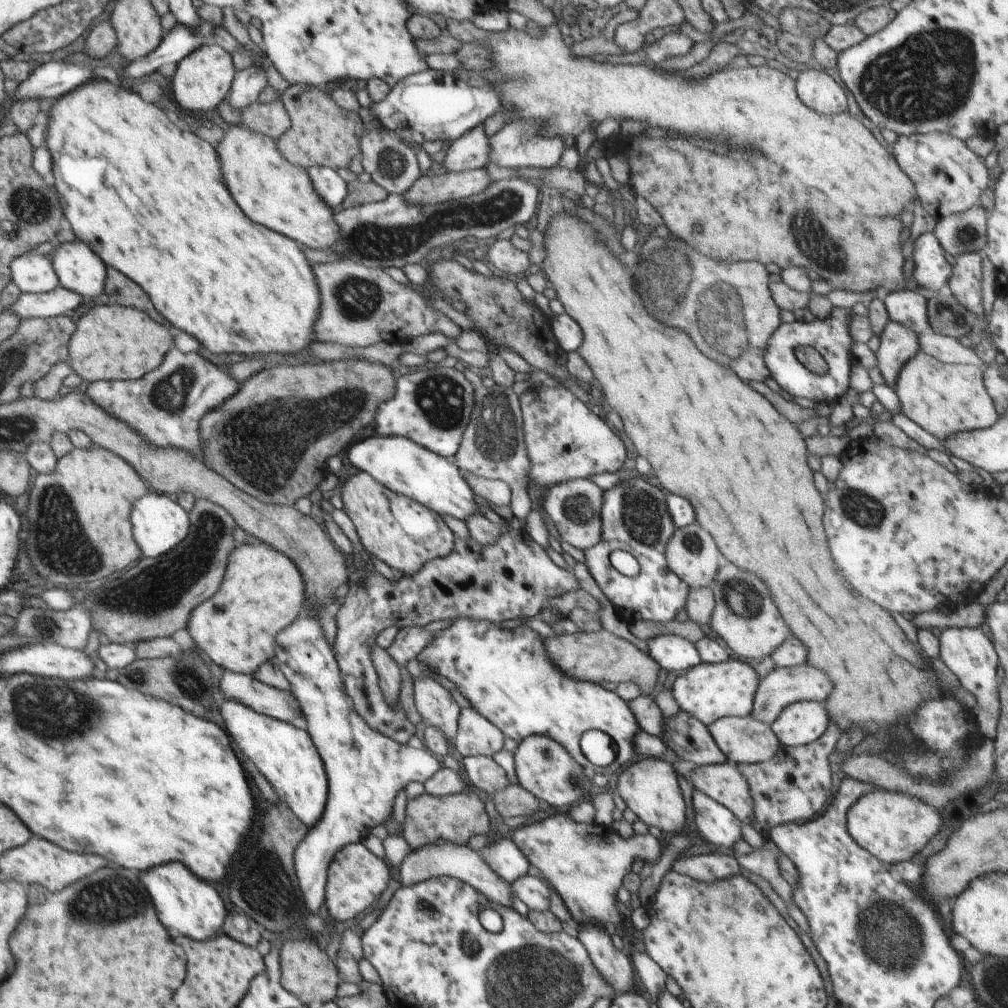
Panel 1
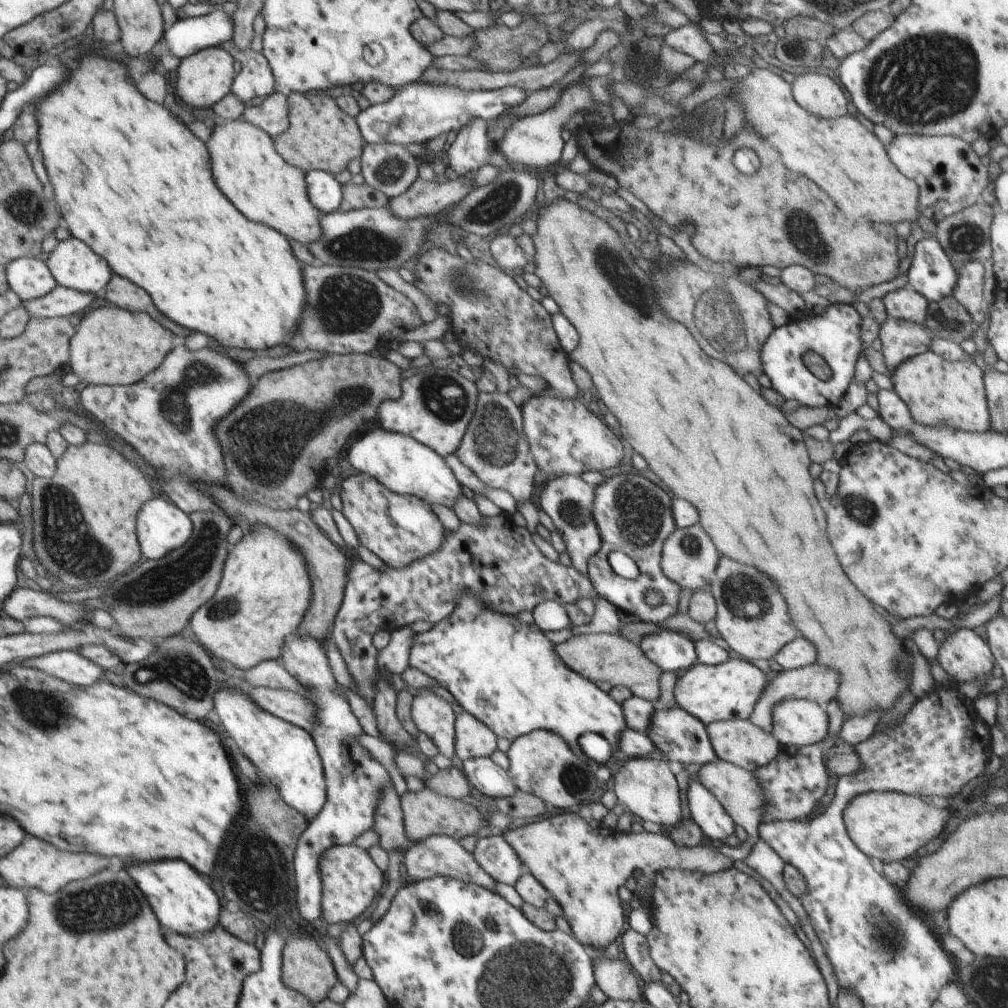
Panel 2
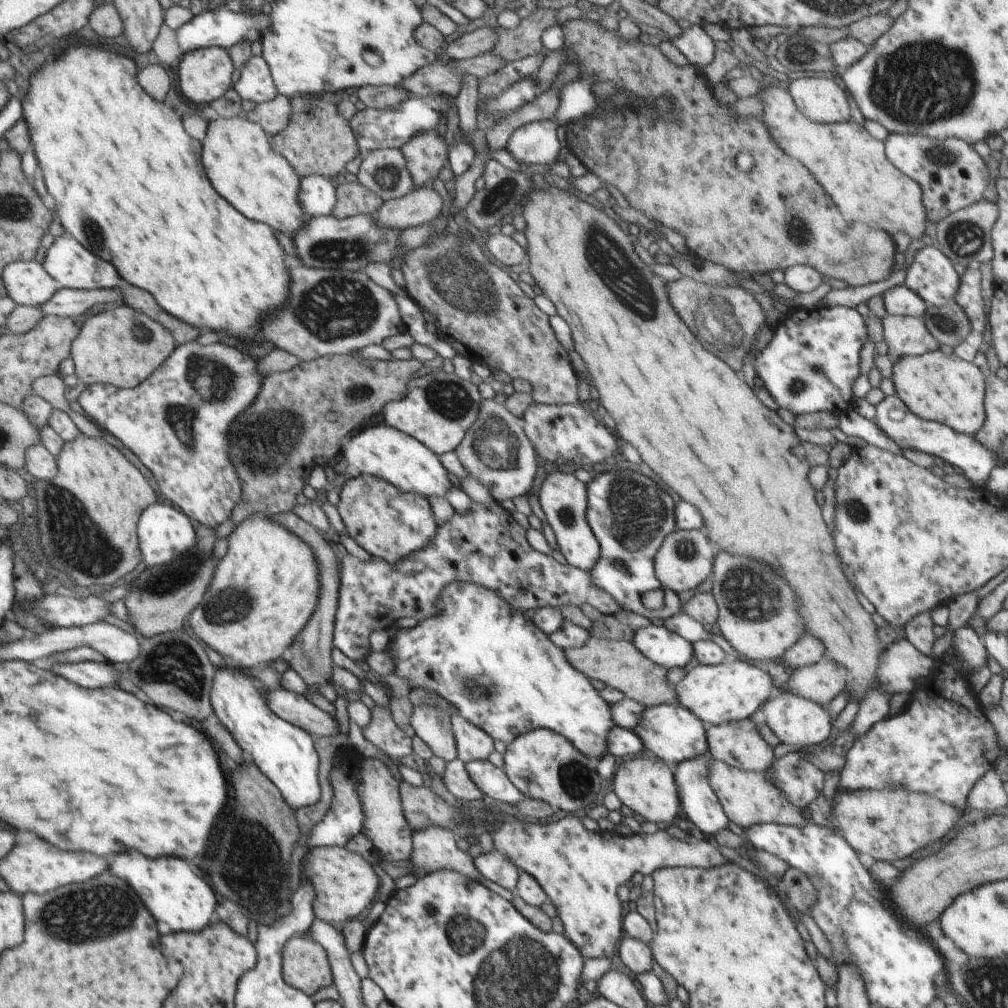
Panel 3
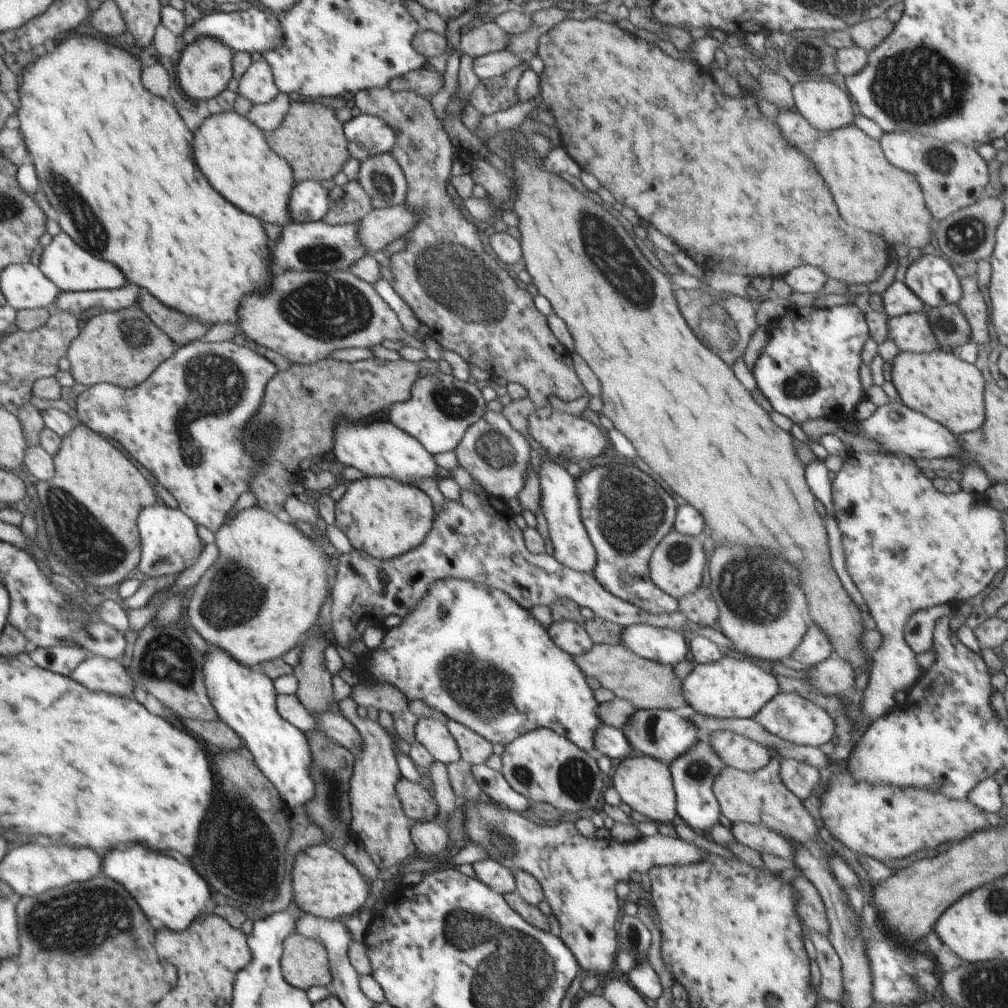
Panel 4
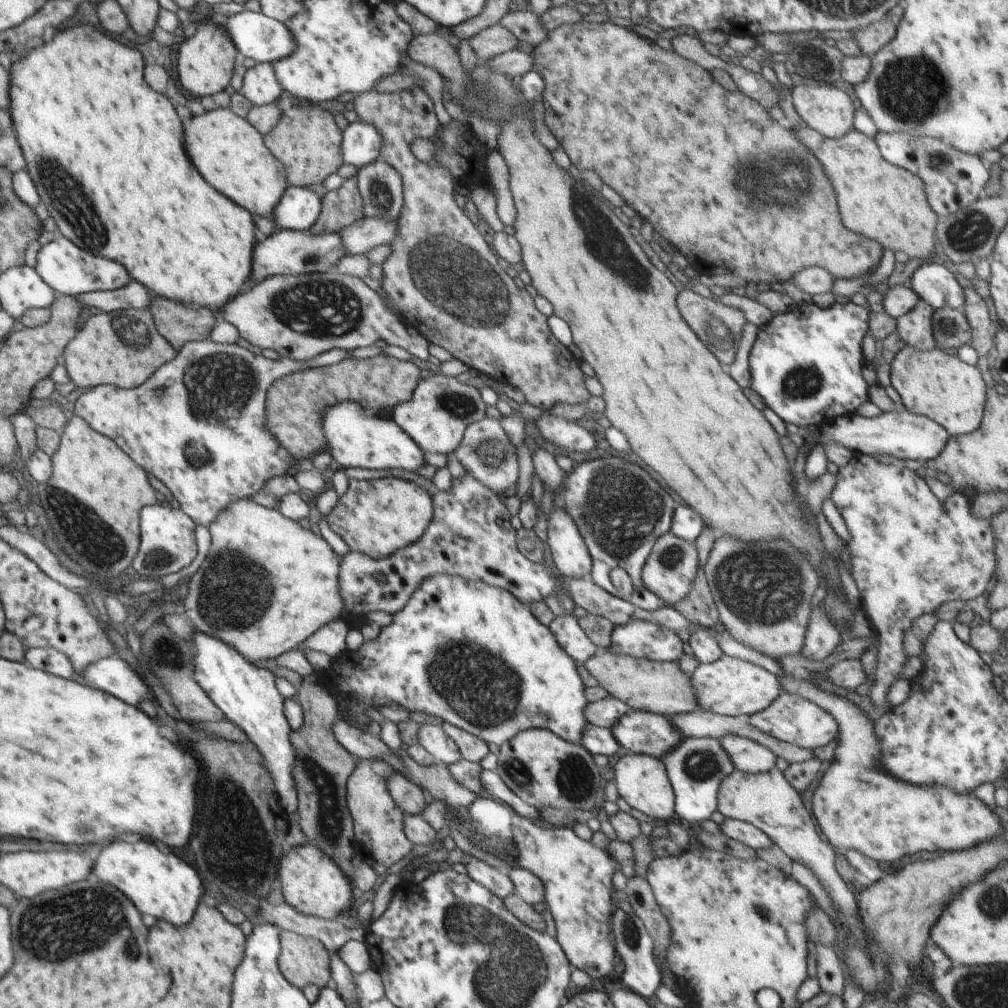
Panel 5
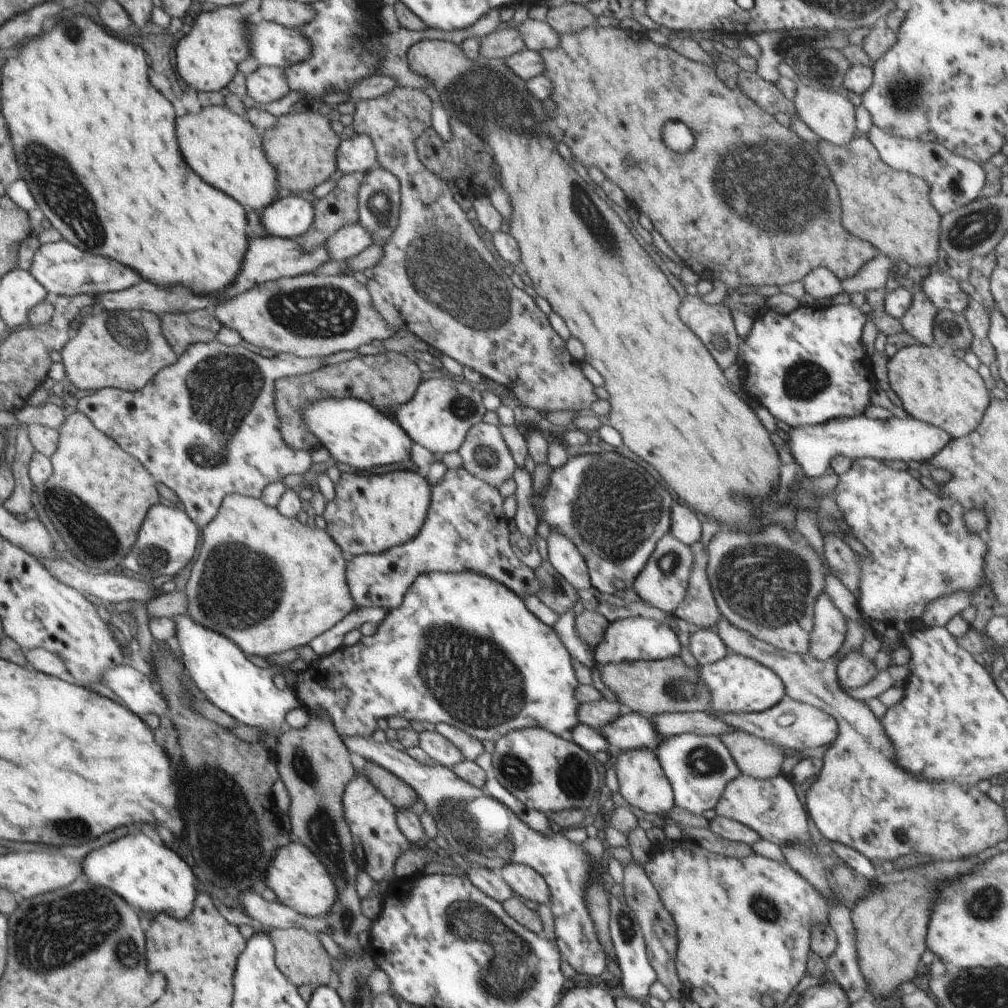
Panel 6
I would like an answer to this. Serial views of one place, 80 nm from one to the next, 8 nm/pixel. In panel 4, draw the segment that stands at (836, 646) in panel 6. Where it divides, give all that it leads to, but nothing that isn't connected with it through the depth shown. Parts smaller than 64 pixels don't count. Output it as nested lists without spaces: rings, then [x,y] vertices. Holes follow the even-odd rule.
[[[810,626],[802,644],[794,649],[791,654],[796,662],[801,662],[806,668],[816,667],[822,660],[826,660],[832,654],[832,644],[826,638],[826,634],[820,632],[818,626]]]

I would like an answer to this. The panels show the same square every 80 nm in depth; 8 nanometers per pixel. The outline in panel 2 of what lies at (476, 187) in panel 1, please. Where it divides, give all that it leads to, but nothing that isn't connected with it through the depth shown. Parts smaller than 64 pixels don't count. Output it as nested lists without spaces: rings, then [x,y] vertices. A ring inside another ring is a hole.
[[[418,177],[404,194],[389,199],[389,211],[404,220],[438,215],[456,206],[476,186],[475,179],[440,184]]]

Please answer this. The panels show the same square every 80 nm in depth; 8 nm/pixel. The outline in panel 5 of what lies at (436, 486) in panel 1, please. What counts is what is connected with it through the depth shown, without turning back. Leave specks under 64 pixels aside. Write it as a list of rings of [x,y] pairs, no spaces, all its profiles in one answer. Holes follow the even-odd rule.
[[[340,401],[329,406],[321,416],[321,427],[326,439],[326,449],[342,466],[368,468],[368,470],[410,470],[416,472],[425,464],[421,448],[400,428],[394,419],[376,416],[354,401]]]

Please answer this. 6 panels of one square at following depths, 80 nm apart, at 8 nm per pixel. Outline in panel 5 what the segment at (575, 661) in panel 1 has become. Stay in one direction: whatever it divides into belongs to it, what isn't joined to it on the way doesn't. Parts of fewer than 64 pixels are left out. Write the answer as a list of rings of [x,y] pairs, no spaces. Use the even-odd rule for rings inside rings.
[[[598,648],[596,654],[583,665],[599,685],[608,691],[610,697],[621,700],[630,709],[668,717],[700,707],[691,684],[691,677],[680,669],[676,661],[651,661]]]

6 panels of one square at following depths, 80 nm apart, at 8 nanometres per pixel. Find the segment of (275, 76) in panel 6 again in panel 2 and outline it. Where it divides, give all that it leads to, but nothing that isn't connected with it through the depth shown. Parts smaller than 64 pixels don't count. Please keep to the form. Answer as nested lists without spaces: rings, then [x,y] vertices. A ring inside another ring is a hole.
[[[233,40],[221,45],[230,51],[236,61],[239,61],[240,72],[235,76],[231,86],[234,93],[245,105],[256,96],[266,98],[273,95],[275,90],[275,80],[263,53],[253,51],[251,48],[240,51],[240,47],[233,46]]]

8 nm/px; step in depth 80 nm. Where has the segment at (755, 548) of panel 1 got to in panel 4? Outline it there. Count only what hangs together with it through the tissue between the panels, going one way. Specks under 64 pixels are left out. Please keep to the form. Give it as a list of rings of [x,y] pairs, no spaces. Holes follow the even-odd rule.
[[[520,136],[516,138],[518,142],[518,154],[516,154],[516,162],[513,162],[515,168],[515,196],[512,200],[512,208],[518,214],[520,220],[520,244],[522,244],[522,256],[524,256],[524,264],[526,264],[526,272],[530,272],[530,276],[534,278],[534,286],[538,288],[538,292],[542,296],[546,296],[554,308],[554,312],[568,324],[568,330],[574,338],[574,351],[584,358],[584,362],[592,368],[592,372],[598,376],[600,386],[602,386],[602,394],[600,398],[603,402],[603,407],[599,414],[606,416],[612,420],[614,428],[618,428],[636,448],[638,456],[650,466],[650,470],[654,474],[658,474],[674,494],[678,494],[680,498],[684,498],[688,504],[692,504],[704,518],[706,526],[712,530],[712,540],[716,544],[736,544],[736,546],[750,546],[750,548],[768,548],[774,552],[780,552],[786,560],[794,560],[796,566],[800,566],[802,570],[802,588],[806,590],[806,598],[808,598],[808,606],[810,606],[810,616],[812,620],[826,632],[826,636],[830,638],[834,652],[841,659],[847,660],[854,668],[855,672],[860,671],[866,660],[872,660],[872,654],[860,648],[859,639],[862,636],[862,622],[860,622],[860,612],[854,606],[854,602],[850,600],[850,596],[846,594],[838,574],[832,568],[832,560],[830,560],[830,546],[828,546],[828,536],[826,536],[826,528],[822,524],[820,514],[816,512],[816,500],[814,494],[810,492],[810,488],[806,486],[804,480],[804,466],[800,464],[800,460],[794,454],[794,446],[792,446],[792,434],[784,432],[782,428],[778,428],[770,416],[754,402],[754,398],[748,394],[748,390],[738,382],[738,378],[732,374],[732,370],[714,354],[710,352],[696,336],[694,332],[688,328],[686,320],[682,318],[678,303],[676,302],[674,293],[674,283],[668,279],[666,274],[663,274],[658,269],[654,270],[654,266],[648,266],[646,258],[640,254],[638,246],[634,244],[632,236],[628,232],[624,232],[624,228],[618,224],[618,220],[602,206],[602,203],[594,201],[590,196],[586,196],[574,187],[570,182],[560,177],[555,173],[550,173],[542,169],[542,160],[520,160]]]

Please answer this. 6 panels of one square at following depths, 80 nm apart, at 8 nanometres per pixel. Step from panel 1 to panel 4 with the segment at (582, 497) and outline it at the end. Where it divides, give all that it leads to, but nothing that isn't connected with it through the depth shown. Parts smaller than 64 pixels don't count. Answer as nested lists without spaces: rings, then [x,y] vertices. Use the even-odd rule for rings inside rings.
[[[547,459],[541,462],[538,474],[542,495],[541,506],[547,520],[554,558],[569,569],[593,574],[597,556],[581,519],[576,480],[570,476],[566,468]]]

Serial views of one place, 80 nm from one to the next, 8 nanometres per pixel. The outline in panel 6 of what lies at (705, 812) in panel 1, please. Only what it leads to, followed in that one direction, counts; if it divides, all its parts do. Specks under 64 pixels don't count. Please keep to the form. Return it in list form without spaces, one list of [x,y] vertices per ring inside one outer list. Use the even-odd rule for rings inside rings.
[[[672,735],[659,740],[654,752],[673,788],[675,805],[696,814],[715,808],[728,781],[741,775],[737,762],[716,735]]]

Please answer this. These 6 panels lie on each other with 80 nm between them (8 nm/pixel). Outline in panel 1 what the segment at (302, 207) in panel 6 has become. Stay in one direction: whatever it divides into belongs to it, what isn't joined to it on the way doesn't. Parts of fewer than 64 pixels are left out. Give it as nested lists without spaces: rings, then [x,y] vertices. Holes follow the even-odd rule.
[[[314,165],[307,168],[307,173],[313,182],[313,187],[317,190],[318,196],[334,213],[341,210],[348,194],[348,186],[336,170],[328,166]]]

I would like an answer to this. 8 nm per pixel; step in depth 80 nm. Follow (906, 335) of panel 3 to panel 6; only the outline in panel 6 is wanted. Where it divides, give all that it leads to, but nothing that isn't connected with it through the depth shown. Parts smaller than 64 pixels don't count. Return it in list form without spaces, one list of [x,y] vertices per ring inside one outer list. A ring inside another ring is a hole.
[[[919,289],[912,297],[912,302],[901,318],[903,330],[911,334],[922,345],[934,344],[934,319],[939,309],[928,298],[928,295]]]

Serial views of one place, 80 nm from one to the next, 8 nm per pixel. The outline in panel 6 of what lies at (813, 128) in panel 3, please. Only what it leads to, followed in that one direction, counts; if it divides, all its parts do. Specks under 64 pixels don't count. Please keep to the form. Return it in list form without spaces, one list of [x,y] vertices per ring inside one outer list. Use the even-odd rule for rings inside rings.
[[[858,134],[844,146],[821,140],[816,150],[838,186],[840,192],[840,208],[842,208],[842,226],[846,231],[860,240],[868,241],[875,249],[891,258],[896,264],[898,260],[909,266],[932,266],[938,260],[942,215],[930,202],[930,185],[920,177],[904,171],[894,170],[879,155],[876,147],[864,135]]]

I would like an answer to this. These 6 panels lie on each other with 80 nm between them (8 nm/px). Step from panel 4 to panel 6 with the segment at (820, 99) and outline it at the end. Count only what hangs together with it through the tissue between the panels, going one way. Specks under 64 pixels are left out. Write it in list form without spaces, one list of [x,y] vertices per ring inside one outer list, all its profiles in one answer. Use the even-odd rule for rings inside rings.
[[[798,86],[793,103],[798,117],[808,128],[811,128],[821,140],[835,145],[844,146],[858,135],[855,119],[855,106],[844,96],[845,92],[832,91],[831,89],[816,90],[811,86]]]

